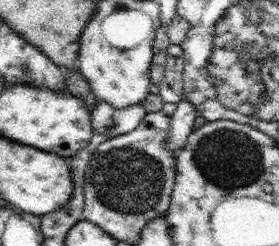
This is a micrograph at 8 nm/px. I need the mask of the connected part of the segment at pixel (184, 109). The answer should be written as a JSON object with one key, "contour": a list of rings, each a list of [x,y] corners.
{"contour":[[[183,98],[178,104],[175,112],[171,116],[171,127],[169,138],[163,142],[165,147],[170,147],[174,154],[187,146],[187,139],[193,129],[197,110],[195,106],[187,99]]]}

